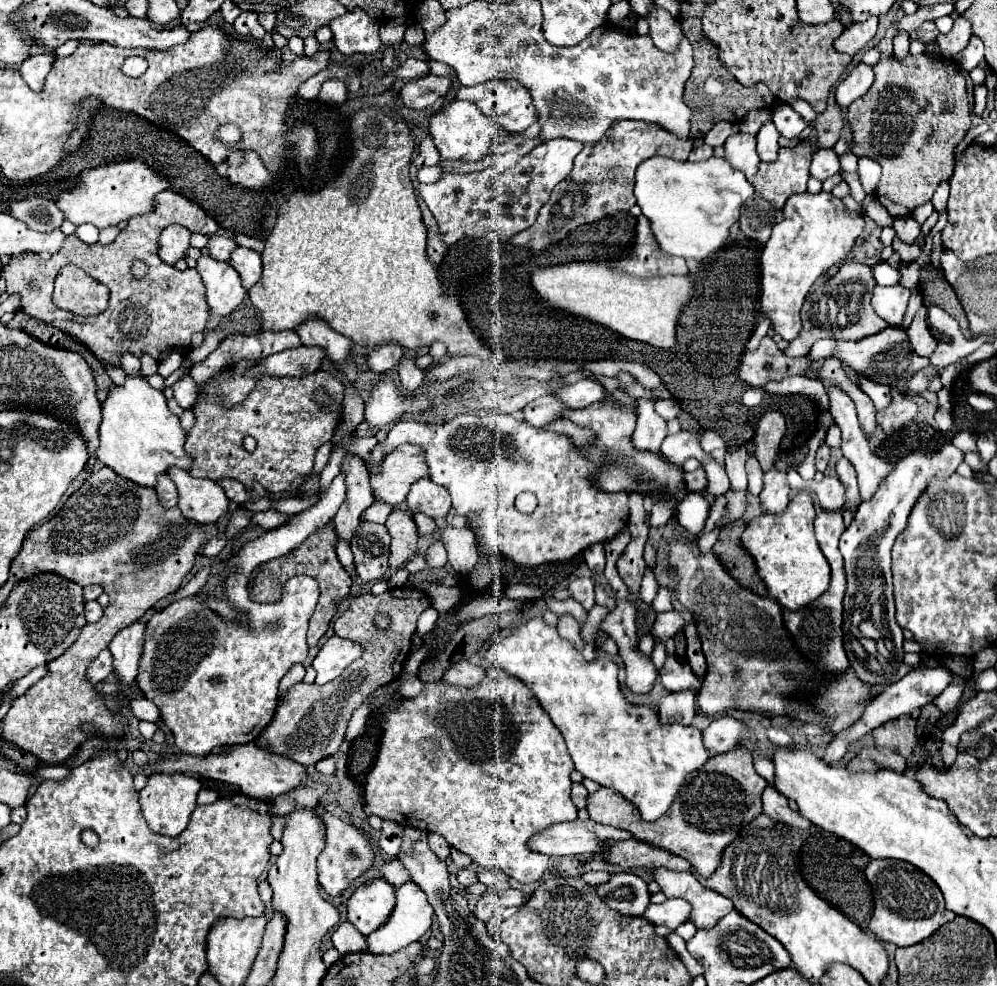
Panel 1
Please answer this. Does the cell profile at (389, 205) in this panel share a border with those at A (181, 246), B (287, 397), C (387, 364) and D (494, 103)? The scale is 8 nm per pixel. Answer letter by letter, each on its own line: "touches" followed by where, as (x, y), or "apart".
A: apart
B: apart
C: touches (389, 342)
D: apart

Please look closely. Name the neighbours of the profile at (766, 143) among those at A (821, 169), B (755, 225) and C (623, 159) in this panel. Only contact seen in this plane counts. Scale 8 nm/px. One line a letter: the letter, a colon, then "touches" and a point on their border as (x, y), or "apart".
A: apart
B: touches (774, 159)
C: apart

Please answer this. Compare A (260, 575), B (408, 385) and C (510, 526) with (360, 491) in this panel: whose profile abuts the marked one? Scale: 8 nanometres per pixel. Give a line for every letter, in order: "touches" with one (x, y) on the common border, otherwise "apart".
A: touches (335, 529)
B: apart
C: touches (362, 465)

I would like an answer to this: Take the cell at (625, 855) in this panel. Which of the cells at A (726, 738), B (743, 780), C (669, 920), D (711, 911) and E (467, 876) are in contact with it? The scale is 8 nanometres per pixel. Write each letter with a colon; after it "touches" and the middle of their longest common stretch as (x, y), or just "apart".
A: apart
B: touches (668, 852)
C: apart
D: touches (671, 868)
E: apart

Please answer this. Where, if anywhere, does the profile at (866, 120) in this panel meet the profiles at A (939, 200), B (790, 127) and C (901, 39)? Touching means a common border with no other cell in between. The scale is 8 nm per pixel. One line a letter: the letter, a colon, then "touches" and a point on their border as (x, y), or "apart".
A: touches (937, 186)
B: apart
C: touches (898, 57)

